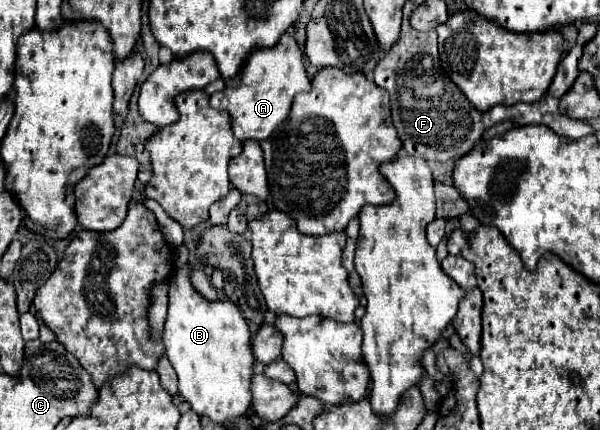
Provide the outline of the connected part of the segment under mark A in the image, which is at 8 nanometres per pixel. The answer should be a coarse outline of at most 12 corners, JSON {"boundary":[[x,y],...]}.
{"boundary":[[296,40],[256,50],[210,96],[234,136],[266,140],[310,80]]}

